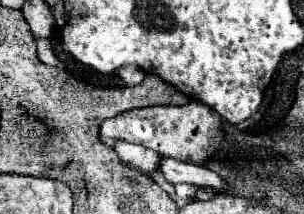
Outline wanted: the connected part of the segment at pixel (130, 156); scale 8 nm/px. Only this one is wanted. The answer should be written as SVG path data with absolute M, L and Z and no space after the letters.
M119 140L115 142L113 150L117 152L119 160L123 166L131 168L131 170L137 170L141 174L153 174L153 172L159 172L159 164L163 160L163 156L141 144L133 144L133 142L125 142L125 140Z

